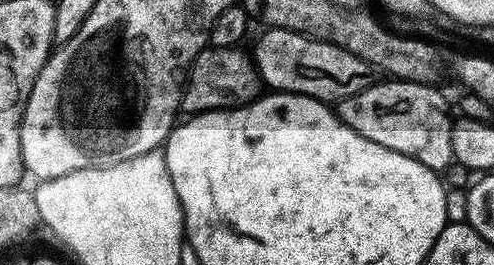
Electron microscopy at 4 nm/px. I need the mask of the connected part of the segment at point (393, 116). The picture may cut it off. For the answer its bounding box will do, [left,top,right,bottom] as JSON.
[338,79,454,170]

